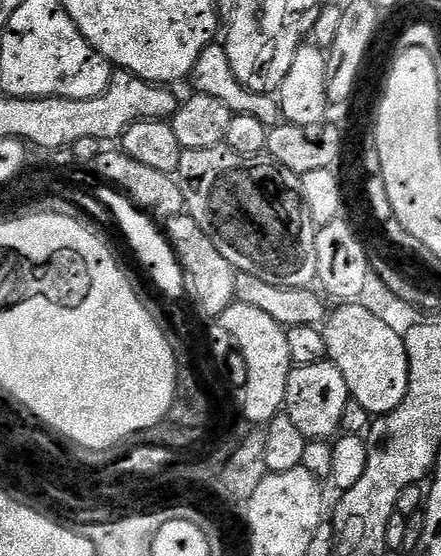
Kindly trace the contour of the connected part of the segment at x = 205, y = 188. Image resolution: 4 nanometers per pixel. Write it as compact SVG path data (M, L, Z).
M227 146L184 152L178 179L180 189L184 195L184 206L187 215L192 216L194 222L198 222L198 226L212 239L214 246L218 246L222 258L226 258L226 262L230 262L237 272L254 274L258 278L262 278L262 282L270 282L270 286L275 288L306 288L315 285L317 283L316 275L318 274L318 238L316 237L318 226L312 220L308 208L304 205L304 194L300 190L299 183L289 173L285 172L280 165L271 162L263 164L262 161L263 159L260 158L249 158L238 154L234 149Z

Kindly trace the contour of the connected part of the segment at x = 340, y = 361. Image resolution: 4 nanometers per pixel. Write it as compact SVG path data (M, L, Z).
M344 302L327 313L322 325L328 359L346 378L348 395L357 400L373 417L385 416L406 398L408 389L408 355L403 335L395 332L364 302Z

